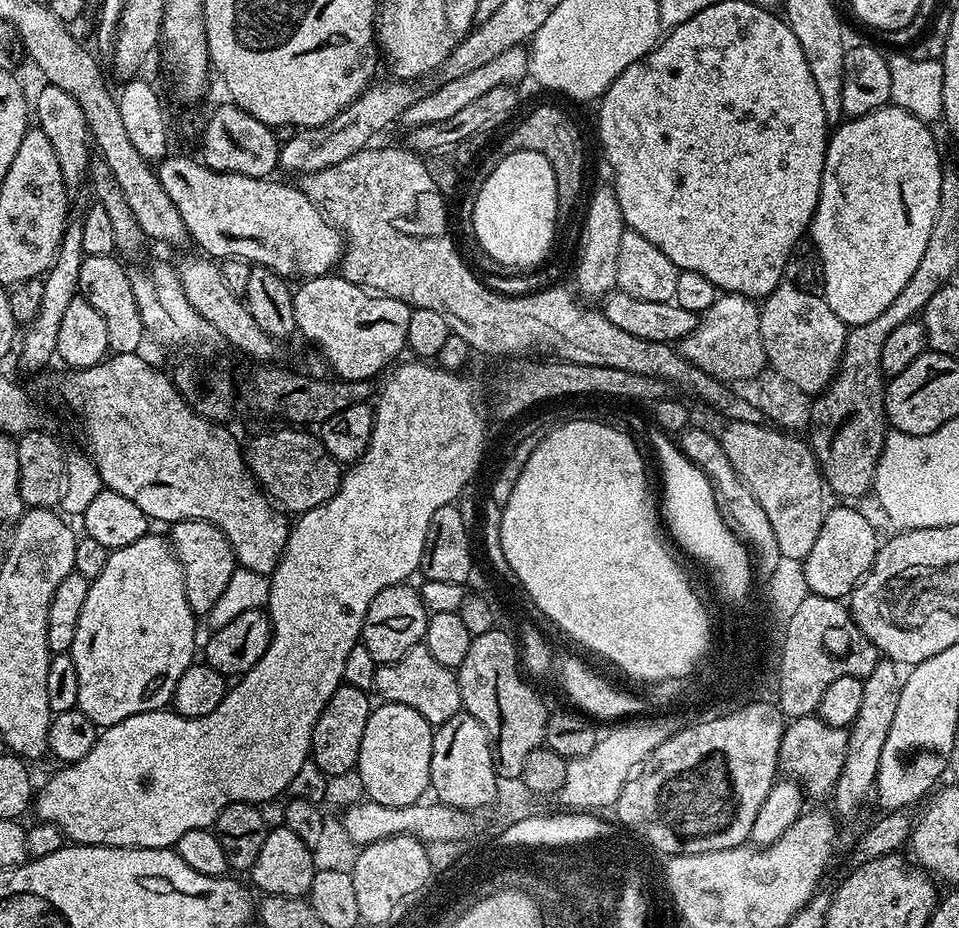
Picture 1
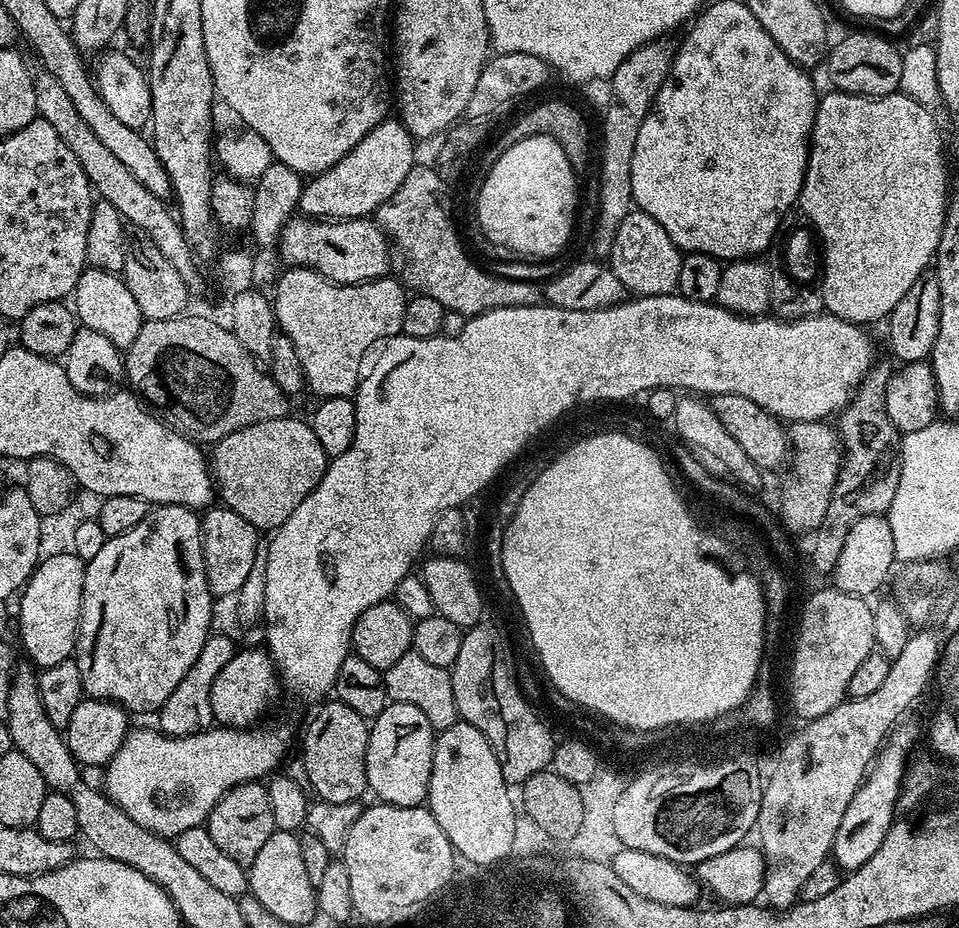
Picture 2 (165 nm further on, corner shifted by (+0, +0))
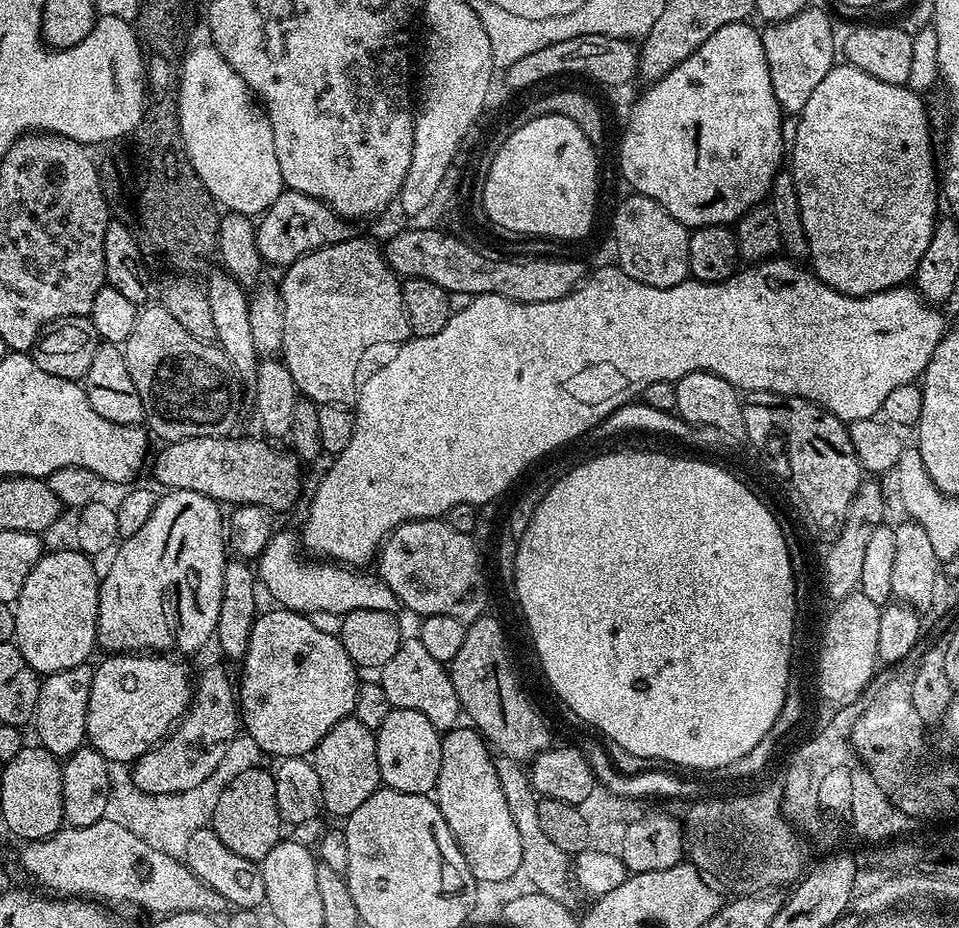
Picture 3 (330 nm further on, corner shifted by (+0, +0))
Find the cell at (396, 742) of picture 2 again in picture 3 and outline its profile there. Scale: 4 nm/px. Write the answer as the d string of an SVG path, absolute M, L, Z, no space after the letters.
M393 708L382 726L375 729L378 770L383 787L402 790L402 794L427 796L438 782L442 766L442 733L418 710Z

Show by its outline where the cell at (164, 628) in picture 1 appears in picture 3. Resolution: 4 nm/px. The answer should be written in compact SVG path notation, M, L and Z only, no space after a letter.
M168 490L165 491L157 499L156 505L154 506L154 514L150 514L150 519L146 521L146 526L142 526L142 530L138 530L138 534L133 536L123 537L119 541L118 547L115 549L114 555L116 557L112 560L112 565L108 568L108 573L103 573L100 582L100 597L98 598L98 626L96 627L96 643L103 651L108 654L168 654L173 650L171 648L177 648L180 652L196 652L200 647L203 646L207 640L211 641L216 634L216 627L218 626L218 614L222 610L222 574L224 573L224 562L226 559L226 516L222 511L221 505L217 504L215 500L211 500L208 496L198 494L194 490Z

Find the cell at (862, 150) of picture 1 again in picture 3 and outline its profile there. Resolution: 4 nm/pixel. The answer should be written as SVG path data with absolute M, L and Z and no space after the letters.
M840 62L832 67L826 78L818 83L810 100L798 115L796 121L796 137L790 140L790 171L794 186L797 188L798 206L801 208L802 226L808 239L808 256L811 271L816 273L826 286L843 296L869 296L887 288L899 288L907 285L915 277L918 262L922 262L922 254L926 254L926 246L930 246L930 238L934 234L934 226L938 219L936 213L936 196L938 200L938 168L932 157L932 132L928 129L928 112L919 95L902 84L882 82L878 78L870 78L862 70L858 70L847 62Z

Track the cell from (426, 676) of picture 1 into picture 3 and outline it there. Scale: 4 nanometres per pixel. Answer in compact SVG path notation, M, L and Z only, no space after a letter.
M419 638L401 639L394 658L390 658L390 662L379 669L378 683L382 690L386 690L386 698L390 698L393 708L418 710L418 714L423 714L430 721L430 726L442 734L461 723L462 713L458 694L454 694L451 671L423 648Z

